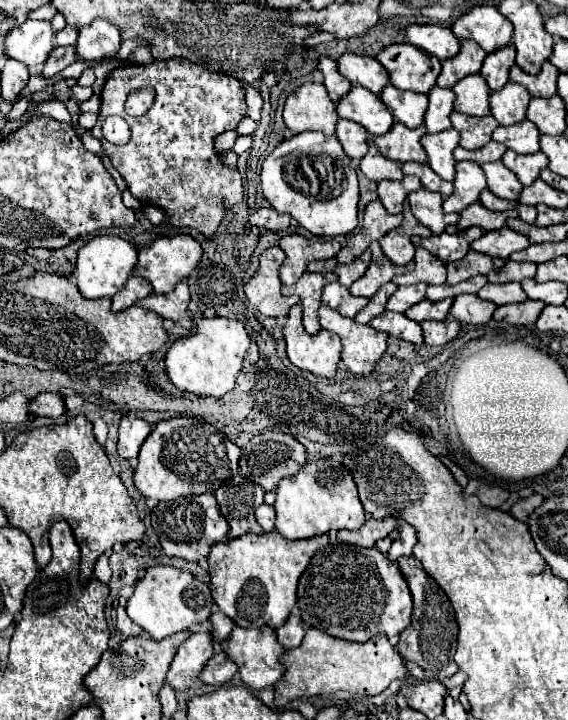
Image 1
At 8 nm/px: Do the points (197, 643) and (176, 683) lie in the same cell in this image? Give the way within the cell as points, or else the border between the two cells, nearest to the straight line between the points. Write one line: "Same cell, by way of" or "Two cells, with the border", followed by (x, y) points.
Same cell, by way of (190, 662)

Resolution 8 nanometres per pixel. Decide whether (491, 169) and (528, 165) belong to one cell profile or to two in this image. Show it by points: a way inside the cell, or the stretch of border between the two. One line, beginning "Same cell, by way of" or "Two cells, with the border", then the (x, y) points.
Two cells, with the border (501, 160), (506, 168), (509, 168), (516, 174), (518, 180), (525, 187)

